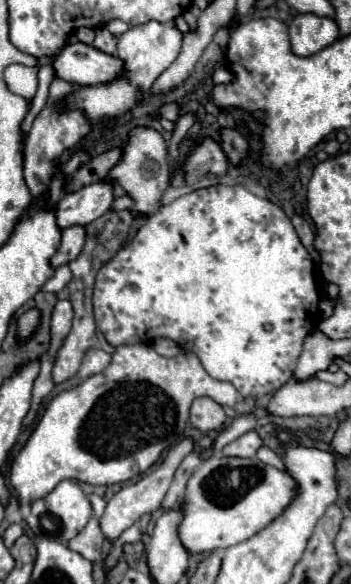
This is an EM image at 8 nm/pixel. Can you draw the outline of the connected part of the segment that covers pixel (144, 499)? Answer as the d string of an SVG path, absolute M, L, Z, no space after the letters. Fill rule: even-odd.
M184 437L178 445L174 445L174 447L168 451L168 455L164 457L164 461L162 461L160 467L156 467L152 473L144 475L144 477L142 477L140 481L136 481L134 485L122 487L122 489L108 501L106 511L104 511L102 519L100 519L100 525L102 525L102 531L104 531L106 539L110 539L110 541L118 539L124 529L128 529L130 525L136 523L136 519L140 519L140 517L146 515L146 513L154 513L154 511L160 507L160 503L162 503L162 499L164 499L164 495L166 495L170 483L172 483L174 471L178 469L180 461L182 461L192 449L194 449L194 439L192 439L192 437Z

